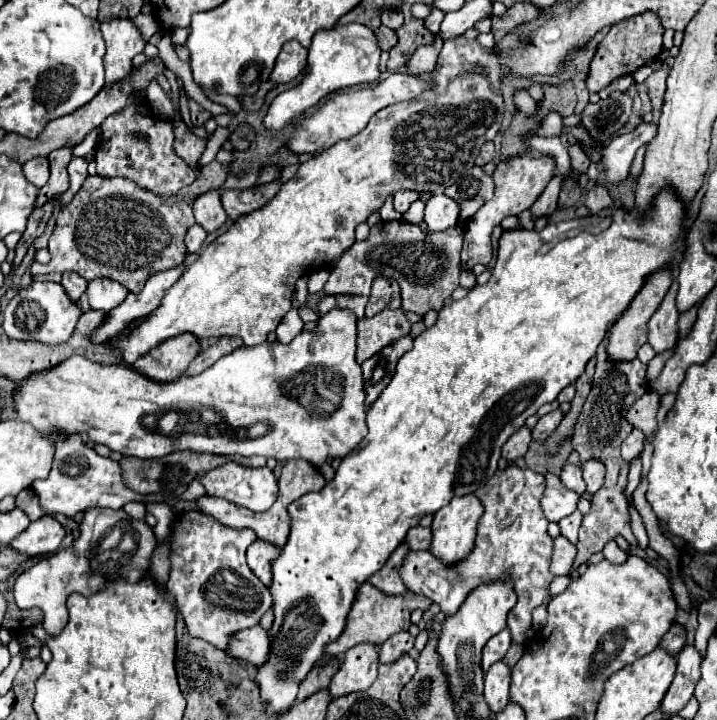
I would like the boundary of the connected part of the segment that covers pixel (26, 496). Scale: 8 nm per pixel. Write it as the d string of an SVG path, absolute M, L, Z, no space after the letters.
M25 489L17 495L17 507L25 511L31 521L37 521L43 515L43 511L39 509L39 499L35 497L35 493L31 493L31 489Z

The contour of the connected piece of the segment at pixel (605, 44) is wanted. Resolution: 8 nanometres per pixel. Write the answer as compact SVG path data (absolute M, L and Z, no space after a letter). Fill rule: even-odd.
M643 13L639 17L629 17L627 21L613 25L607 37L601 41L597 55L591 61L587 89L591 93L599 93L613 79L621 75L631 75L633 69L637 71L641 65L649 65L651 61L655 61L661 53L661 37L663 37L663 27L659 25L659 17L655 17L655 13Z

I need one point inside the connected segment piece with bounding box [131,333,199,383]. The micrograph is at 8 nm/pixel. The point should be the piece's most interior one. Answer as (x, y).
(166, 362)

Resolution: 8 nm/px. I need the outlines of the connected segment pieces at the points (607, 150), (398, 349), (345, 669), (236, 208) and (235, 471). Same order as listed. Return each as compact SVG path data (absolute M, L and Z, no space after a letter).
M641 123L635 131L631 131L629 135L621 135L615 137L609 147L603 147L603 177L609 183L617 183L621 179L625 179L629 175L629 167L633 163L635 151L645 145L647 141L651 141L657 133L657 127L653 123Z
M407 335L399 341L395 341L393 345L381 349L379 353L375 353L375 357L367 359L361 365L361 369L363 369L363 387L365 387L365 393L367 393L367 399L365 399L367 407L389 385L389 381L395 373L397 361L411 349L411 345L413 345L413 339L411 339L411 335Z
M357 645L355 649L349 649L343 655L337 673L331 677L329 683L331 699L369 689L377 677L377 667L379 657L375 645Z
M271 181L267 185L256 186L245 191L223 191L221 203L233 221L239 219L245 213L251 213L255 209L261 209L269 203L269 199L279 191L279 181Z
M227 463L227 465L207 471L205 475L199 475L199 481L207 489L207 495L227 499L235 505L247 507L257 513L267 511L275 503L275 497L277 497L277 479L269 467L255 469L255 467L243 467L237 463Z

